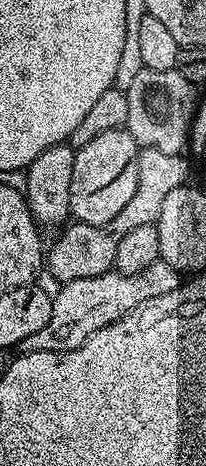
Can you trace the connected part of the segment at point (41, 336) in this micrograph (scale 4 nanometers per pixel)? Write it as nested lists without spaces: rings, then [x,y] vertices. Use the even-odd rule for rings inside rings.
[[[161,258],[148,270],[140,270],[140,274],[125,276],[116,271],[96,274],[92,278],[76,278],[76,282],[61,285],[52,296],[52,314],[48,314],[48,322],[36,330],[36,334],[28,334],[24,342],[17,347],[23,352],[67,352],[76,350],[96,334],[96,330],[104,330],[112,322],[124,318],[140,302],[148,302],[148,298],[160,298],[160,294],[172,294],[180,283],[180,274],[172,266],[168,266]]]

